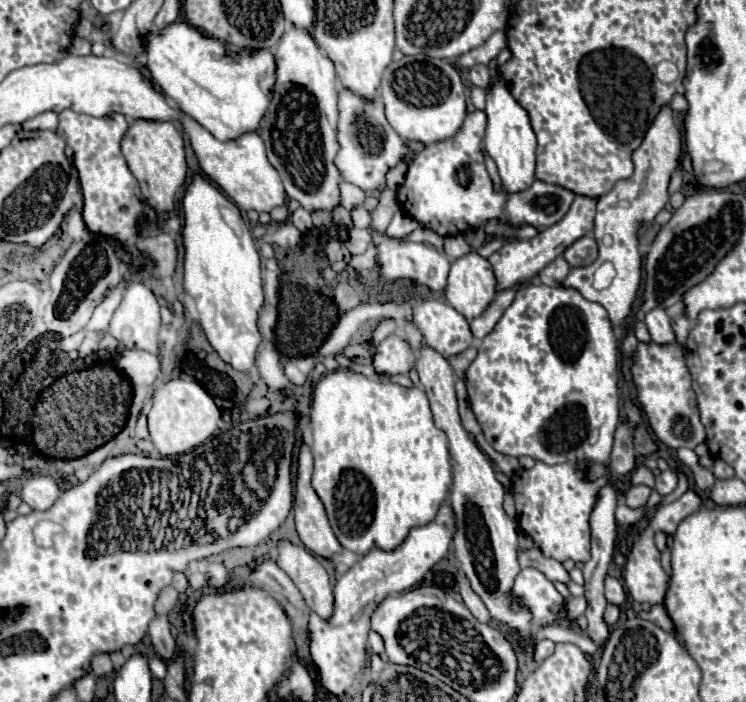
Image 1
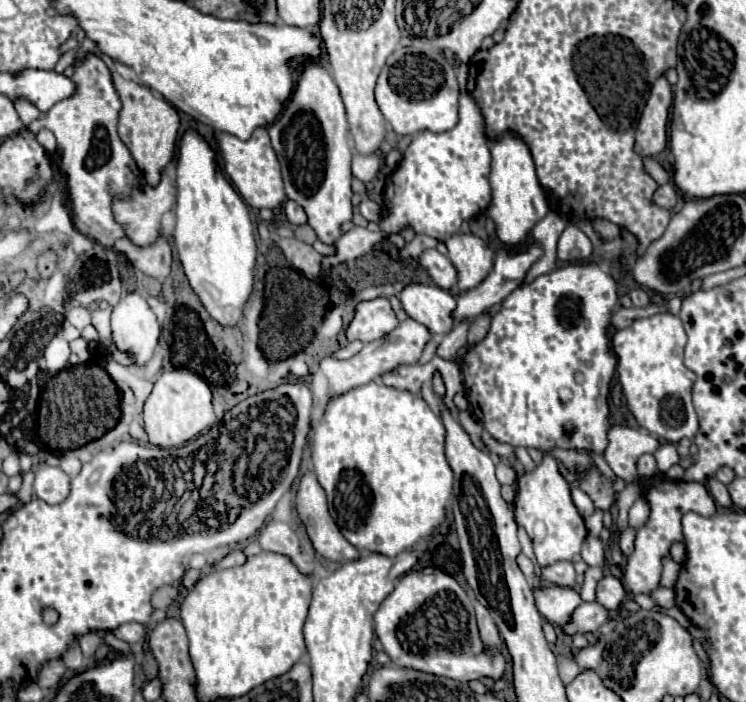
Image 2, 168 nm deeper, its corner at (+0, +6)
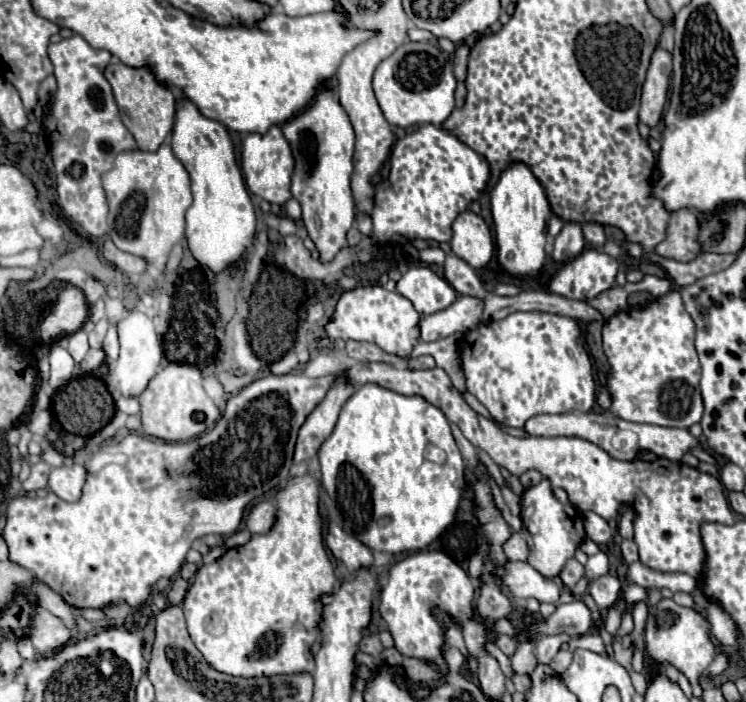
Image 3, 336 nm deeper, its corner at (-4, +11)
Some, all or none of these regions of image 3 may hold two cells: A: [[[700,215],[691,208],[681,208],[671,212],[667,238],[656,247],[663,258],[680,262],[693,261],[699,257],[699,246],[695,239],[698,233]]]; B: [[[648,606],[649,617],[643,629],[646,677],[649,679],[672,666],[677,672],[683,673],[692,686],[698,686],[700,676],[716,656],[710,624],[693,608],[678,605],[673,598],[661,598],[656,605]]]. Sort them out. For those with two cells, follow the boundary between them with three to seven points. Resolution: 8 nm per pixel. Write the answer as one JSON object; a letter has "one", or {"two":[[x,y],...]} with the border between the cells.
{"A":"one","B":"one"}

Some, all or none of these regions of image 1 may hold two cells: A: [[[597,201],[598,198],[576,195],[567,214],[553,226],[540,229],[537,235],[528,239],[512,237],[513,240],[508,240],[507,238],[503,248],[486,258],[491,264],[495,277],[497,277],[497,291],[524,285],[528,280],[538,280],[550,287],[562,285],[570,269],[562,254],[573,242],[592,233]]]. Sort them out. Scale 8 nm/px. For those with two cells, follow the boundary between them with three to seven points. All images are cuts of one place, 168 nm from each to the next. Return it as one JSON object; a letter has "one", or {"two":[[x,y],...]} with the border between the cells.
{"A":{"two":[[561,255],[555,257],[537,275],[537,279]]}}

